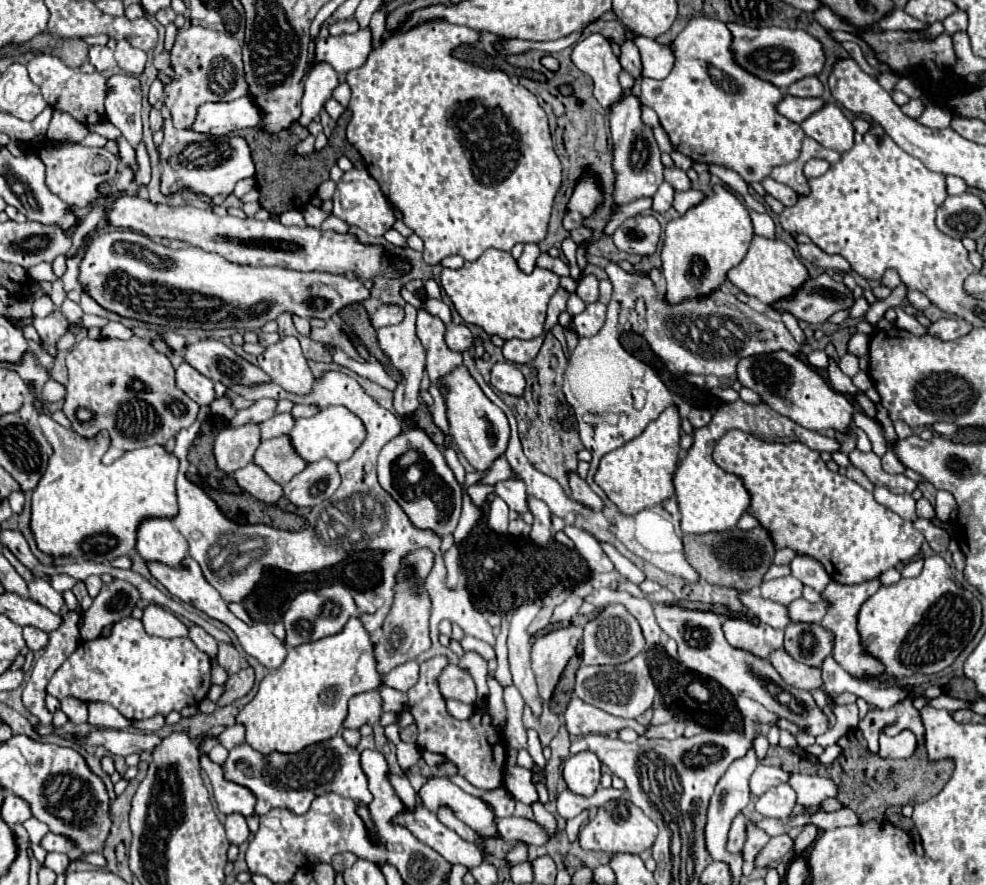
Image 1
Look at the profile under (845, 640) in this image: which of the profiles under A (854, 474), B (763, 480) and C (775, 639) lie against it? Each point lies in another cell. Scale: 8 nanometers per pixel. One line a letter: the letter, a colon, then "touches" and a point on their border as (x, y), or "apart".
A: apart
B: touches (853, 583)
C: apart

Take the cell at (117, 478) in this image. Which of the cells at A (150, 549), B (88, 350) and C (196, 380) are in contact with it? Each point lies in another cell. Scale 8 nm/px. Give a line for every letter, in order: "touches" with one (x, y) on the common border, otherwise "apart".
A: touches (146, 520)
B: touches (110, 445)
C: apart

